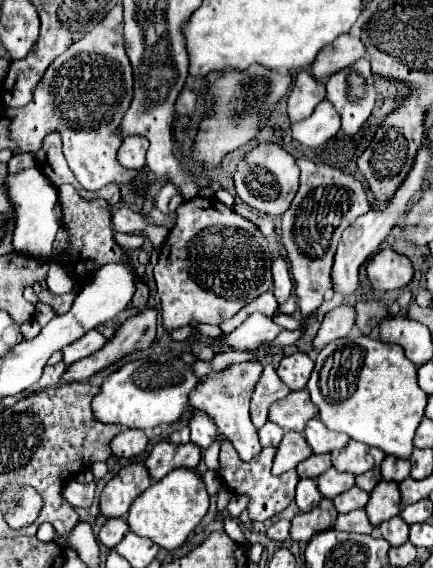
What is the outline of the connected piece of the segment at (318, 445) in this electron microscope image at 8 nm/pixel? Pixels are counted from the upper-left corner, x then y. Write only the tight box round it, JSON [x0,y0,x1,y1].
[303,417,349,453]

